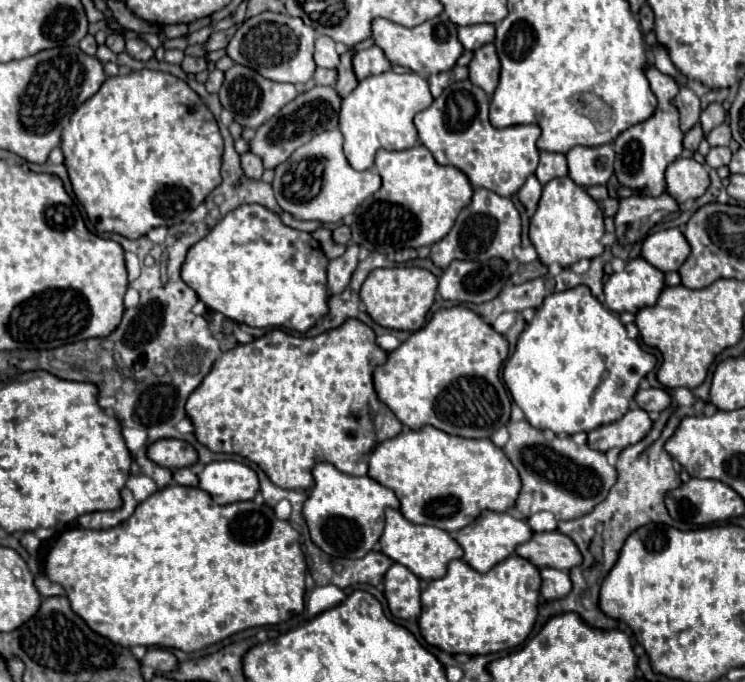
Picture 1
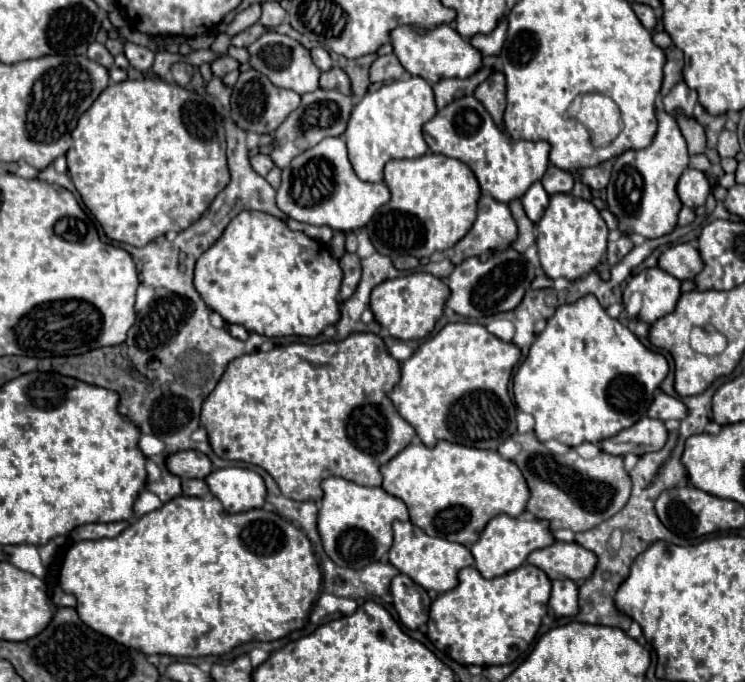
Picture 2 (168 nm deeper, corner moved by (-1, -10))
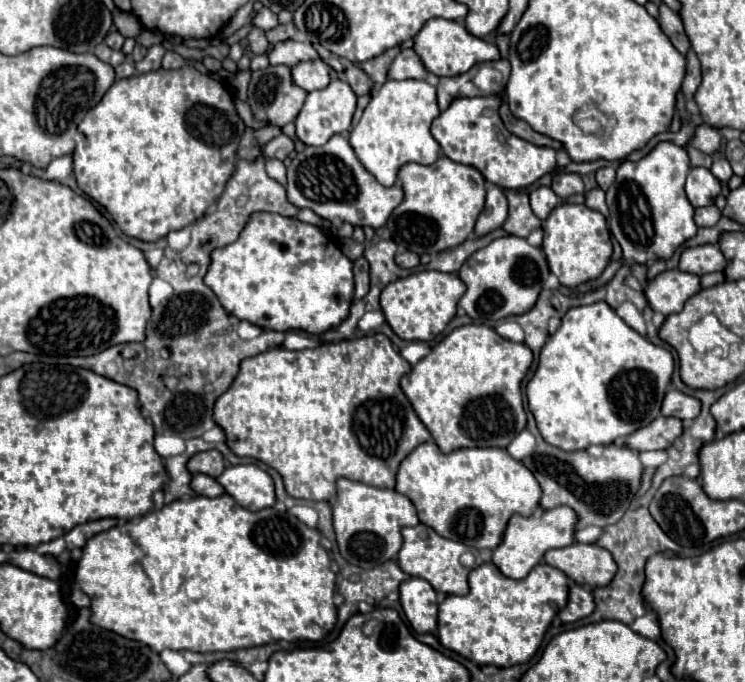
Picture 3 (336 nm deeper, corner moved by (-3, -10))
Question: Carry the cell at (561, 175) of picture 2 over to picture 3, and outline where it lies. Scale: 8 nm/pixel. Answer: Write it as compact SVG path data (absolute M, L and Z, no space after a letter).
M557 174L553 176L553 184L551 184L553 192L559 198L569 198L573 194L583 194L583 180L579 174Z

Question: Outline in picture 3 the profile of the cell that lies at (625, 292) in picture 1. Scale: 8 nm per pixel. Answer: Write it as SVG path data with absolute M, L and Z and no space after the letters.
M669 270L649 282L645 296L655 312L663 312L665 316L669 316L683 310L683 304L699 290L701 290L701 284L697 274Z

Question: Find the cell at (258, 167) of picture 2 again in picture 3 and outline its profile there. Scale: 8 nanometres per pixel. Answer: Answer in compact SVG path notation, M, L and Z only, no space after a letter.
M281 134L281 136L273 138L273 140L265 146L265 156L267 156L267 158L285 160L285 158L293 152L293 148L295 148L295 142L293 142L289 136Z

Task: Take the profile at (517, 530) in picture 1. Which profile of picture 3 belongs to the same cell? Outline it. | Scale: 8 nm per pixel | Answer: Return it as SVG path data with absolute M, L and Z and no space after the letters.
M557 506L551 510L545 510L543 514L529 516L529 518L515 514L507 524L503 542L499 544L499 548L493 550L493 564L497 564L497 568L509 578L525 578L531 572L531 568L543 560L543 554L547 550L571 546L575 542L577 522L579 518L575 510L571 510L569 506Z

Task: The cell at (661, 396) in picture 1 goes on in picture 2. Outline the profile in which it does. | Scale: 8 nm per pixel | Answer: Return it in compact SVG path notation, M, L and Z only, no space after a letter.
M657 392L653 404L647 410L649 418L659 418L659 420L671 420L671 418L683 420L685 414L687 414L685 404L679 398L667 396L665 392Z

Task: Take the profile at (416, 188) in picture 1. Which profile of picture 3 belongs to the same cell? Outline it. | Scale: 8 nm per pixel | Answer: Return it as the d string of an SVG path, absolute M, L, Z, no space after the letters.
M441 156L431 166L411 162L401 168L399 182L405 190L405 200L393 210L385 226L397 246L415 254L431 254L445 248L449 250L459 246L475 228L485 204L485 178L473 166L453 162L447 156Z

